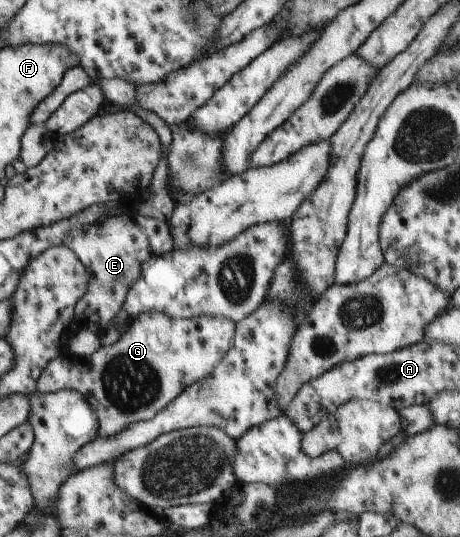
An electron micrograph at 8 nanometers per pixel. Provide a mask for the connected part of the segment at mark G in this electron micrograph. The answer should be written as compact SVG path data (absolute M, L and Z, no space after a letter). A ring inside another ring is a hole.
M156 310L141 313L130 320L118 341L111 346L98 348L85 360L72 363L67 351L51 359L36 380L36 393L57 392L64 388L81 393L97 415L98 438L109 438L136 422L148 421L166 407L183 389L200 381L230 349L235 323L223 317L173 318Z

